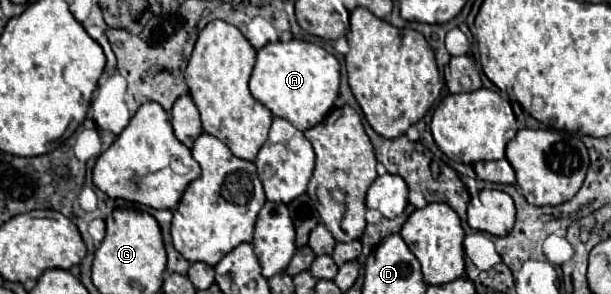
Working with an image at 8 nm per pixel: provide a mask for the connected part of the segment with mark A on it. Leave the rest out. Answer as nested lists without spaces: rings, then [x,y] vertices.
[[[274,42],[256,54],[254,72],[250,78],[252,96],[262,102],[274,116],[286,118],[294,128],[308,130],[322,122],[338,98],[340,62],[324,48],[304,42]]]

